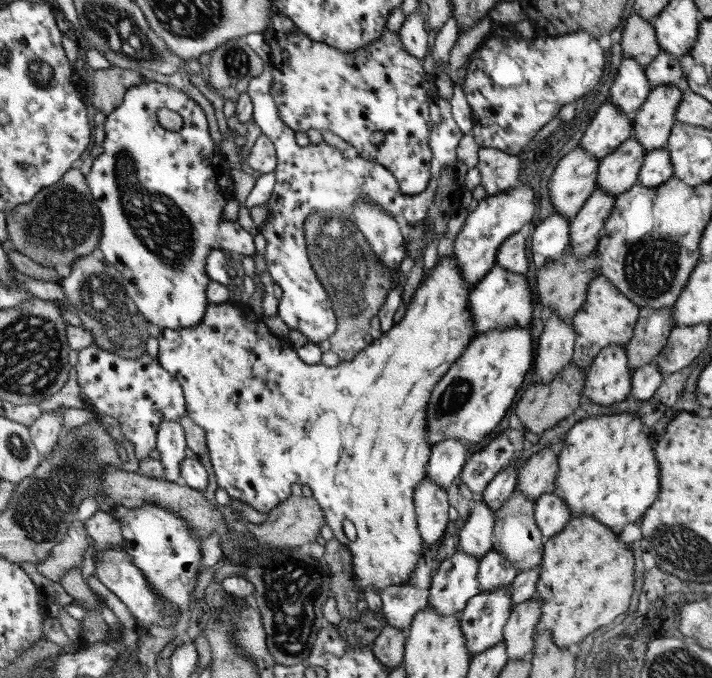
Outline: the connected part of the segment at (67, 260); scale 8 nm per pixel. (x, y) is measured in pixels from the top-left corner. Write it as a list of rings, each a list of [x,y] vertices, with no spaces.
[[[77,166],[67,170],[56,184],[39,189],[30,201],[6,211],[4,221],[7,231],[6,241],[1,242],[4,250],[14,250],[44,267],[72,264],[77,257],[97,248],[100,237],[100,213],[90,196],[84,176],[80,174]]]

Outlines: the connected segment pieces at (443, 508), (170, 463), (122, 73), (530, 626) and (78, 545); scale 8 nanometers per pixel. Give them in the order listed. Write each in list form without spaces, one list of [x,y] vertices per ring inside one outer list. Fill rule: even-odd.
[[[426,476],[413,491],[414,514],[417,531],[424,543],[439,541],[448,523],[448,498],[445,489]]]
[[[161,421],[156,430],[156,449],[164,466],[166,481],[185,485],[180,477],[179,463],[183,460],[183,450],[186,448],[185,435],[182,426],[177,421]]]
[[[116,67],[105,68],[105,70],[97,70],[93,72],[93,84],[91,84],[91,98],[84,98],[85,104],[87,100],[91,101],[91,105],[97,111],[104,115],[109,115],[122,101],[124,92],[132,86],[137,86],[143,83],[143,78],[136,72],[136,70],[121,69]]]
[[[532,595],[528,600],[513,607],[502,628],[507,661],[521,661],[532,653],[535,628],[540,610],[540,600]]]
[[[75,520],[67,528],[61,542],[51,548],[49,556],[36,563],[36,571],[44,580],[57,582],[65,571],[81,567],[83,554],[88,547],[85,535],[84,522]]]

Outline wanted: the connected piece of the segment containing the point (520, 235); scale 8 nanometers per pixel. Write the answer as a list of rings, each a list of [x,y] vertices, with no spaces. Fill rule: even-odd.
[[[520,230],[501,241],[495,253],[497,266],[509,272],[524,274],[527,270],[527,244],[525,244],[526,230]]]

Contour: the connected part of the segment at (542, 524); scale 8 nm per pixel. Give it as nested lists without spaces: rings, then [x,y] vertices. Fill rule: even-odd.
[[[550,490],[534,501],[533,518],[539,533],[547,540],[569,523],[571,514],[567,511],[566,504]]]

